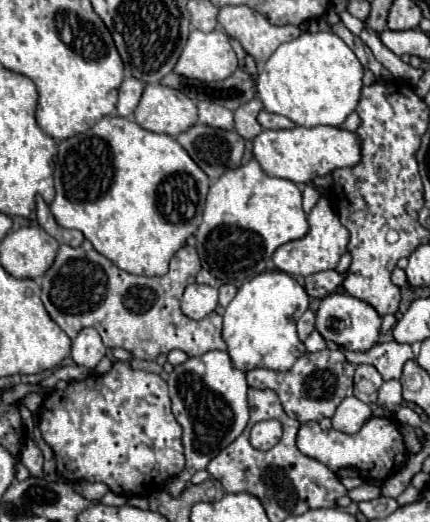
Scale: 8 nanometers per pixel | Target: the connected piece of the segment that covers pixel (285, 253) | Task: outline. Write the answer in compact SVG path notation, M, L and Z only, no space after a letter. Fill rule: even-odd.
M320 199L314 205L314 209L310 211L308 221L310 221L310 231L302 239L290 241L290 243L276 249L276 253L274 253L276 269L290 273L290 275L306 277L306 275L312 275L312 273L318 273L318 271L334 269L338 265L340 257L346 253L346 245L348 245L350 235L348 235L346 227L342 227L338 213L334 211L332 203L328 199Z

